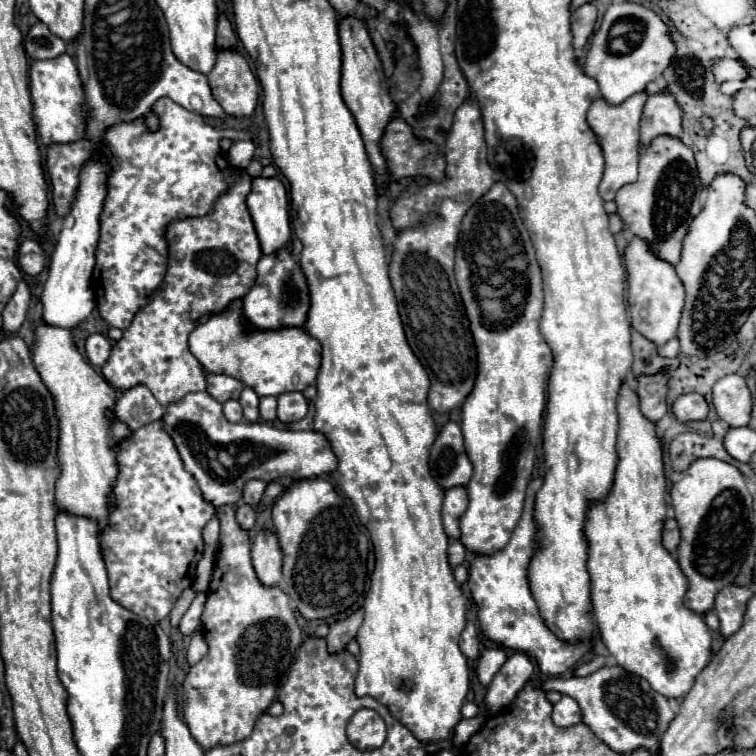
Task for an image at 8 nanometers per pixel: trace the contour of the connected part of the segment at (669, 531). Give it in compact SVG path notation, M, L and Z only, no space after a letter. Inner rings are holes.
M666 518L664 522L664 530L662 530L662 544L668 552L676 552L676 546L680 542L680 532L678 532L678 524L674 518Z

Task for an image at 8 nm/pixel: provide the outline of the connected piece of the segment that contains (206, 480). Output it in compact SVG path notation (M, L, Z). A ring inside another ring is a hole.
M190 392L176 404L168 404L162 414L162 426L174 440L184 468L196 478L202 498L216 510L234 506L242 498L248 480L272 482L282 476L316 478L336 468L338 460L320 432L278 430L260 422L228 422L222 404L208 392Z

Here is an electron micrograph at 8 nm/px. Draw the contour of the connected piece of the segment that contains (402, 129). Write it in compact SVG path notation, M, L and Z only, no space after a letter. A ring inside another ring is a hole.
M394 118L384 136L382 136L382 152L384 158L388 160L388 172L390 176L396 178L410 178L410 176L428 176L432 180L442 180L444 178L444 156L440 154L438 146L430 140L424 138L416 138L412 134L412 128L402 120L402 118Z

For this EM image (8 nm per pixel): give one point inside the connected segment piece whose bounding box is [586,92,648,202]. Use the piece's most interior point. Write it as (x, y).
(617, 128)

